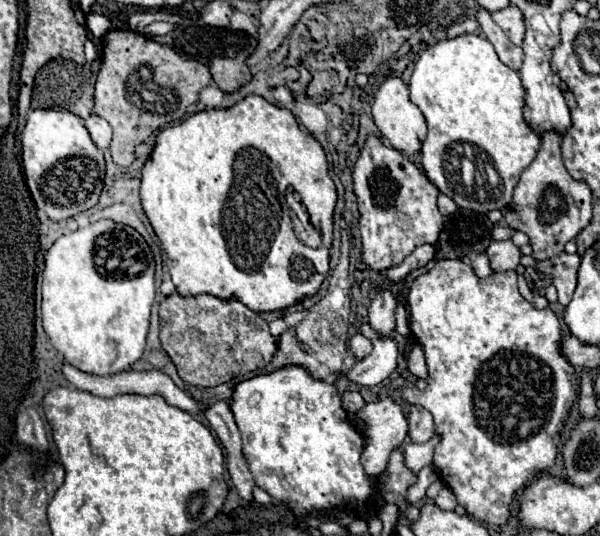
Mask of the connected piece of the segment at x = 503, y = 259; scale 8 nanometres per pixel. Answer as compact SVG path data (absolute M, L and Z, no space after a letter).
M494 240L488 246L486 256L490 258L490 266L494 268L494 272L506 272L506 270L514 270L520 264L522 252L512 240L502 240L502 242Z

